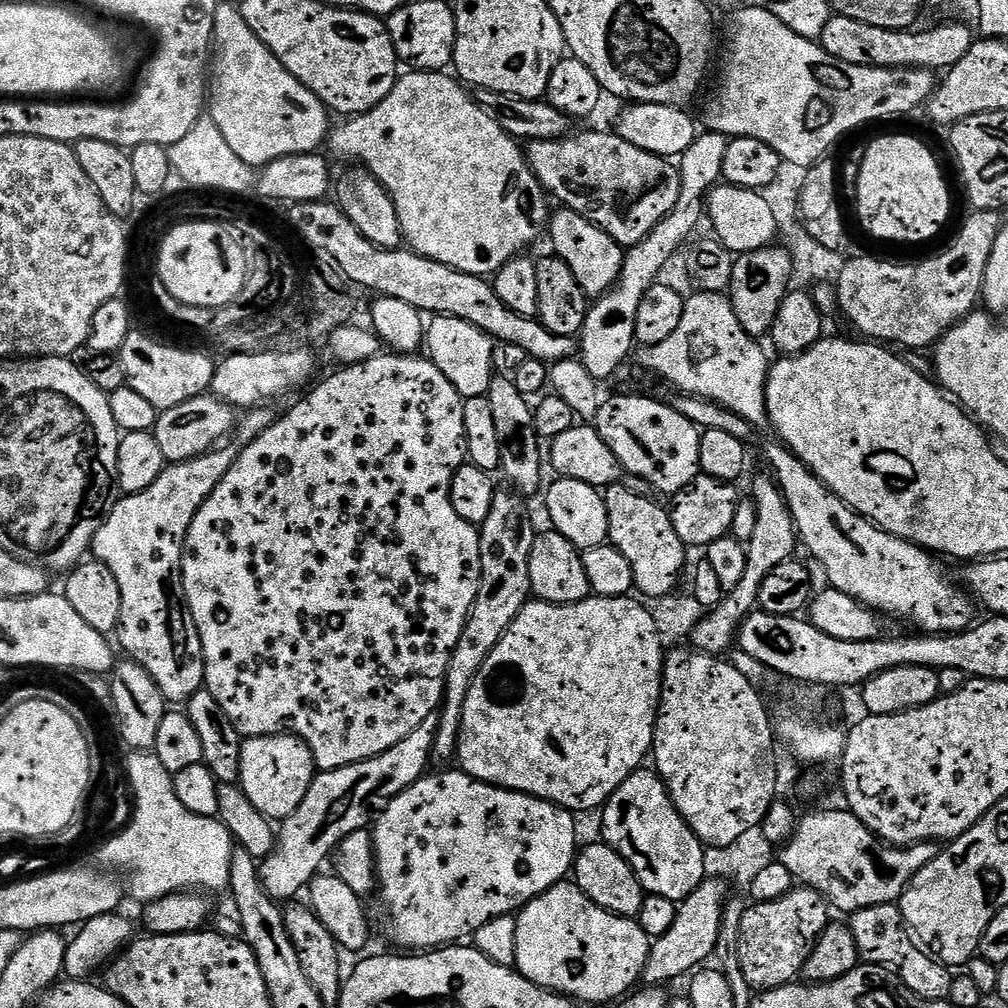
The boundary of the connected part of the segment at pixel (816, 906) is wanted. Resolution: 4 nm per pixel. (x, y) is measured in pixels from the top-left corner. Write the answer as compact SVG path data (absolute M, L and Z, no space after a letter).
M803 886L793 887L783 900L745 907L736 949L742 974L753 990L769 992L771 988L793 983L803 973L806 958L830 923L828 912L828 901L814 889Z

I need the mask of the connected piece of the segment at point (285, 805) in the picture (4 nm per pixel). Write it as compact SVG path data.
M250 736L240 745L240 789L263 816L283 822L302 806L318 769L308 743L297 736Z

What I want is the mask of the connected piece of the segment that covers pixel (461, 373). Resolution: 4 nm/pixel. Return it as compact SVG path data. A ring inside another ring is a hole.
M453 316L433 317L426 328L425 349L428 358L434 362L461 397L485 396L494 379L492 366L496 364L495 341L476 326Z

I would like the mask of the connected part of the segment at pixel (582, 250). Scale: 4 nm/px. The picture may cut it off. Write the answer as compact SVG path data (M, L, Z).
M563 206L557 209L557 212L555 209L551 213L546 229L547 235L549 237L552 235L551 251L559 260L566 262L566 266L570 266L570 270L578 278L578 284L588 297L599 298L606 295L616 287L617 280L622 274L626 249L618 242L614 242L614 238L610 238L606 230L582 218L582 214Z

